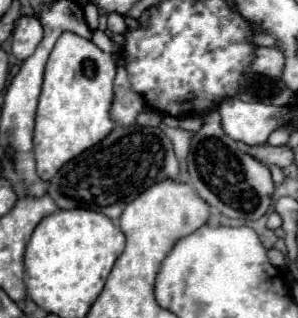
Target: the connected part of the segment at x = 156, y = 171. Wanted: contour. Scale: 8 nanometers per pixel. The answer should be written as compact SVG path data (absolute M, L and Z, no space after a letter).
M115 127L101 143L83 151L79 157L71 159L61 171L51 179L51 197L59 209L91 209L101 211L109 219L117 221L127 203L137 199L151 185L177 179L179 161L173 153L171 139L159 127Z

